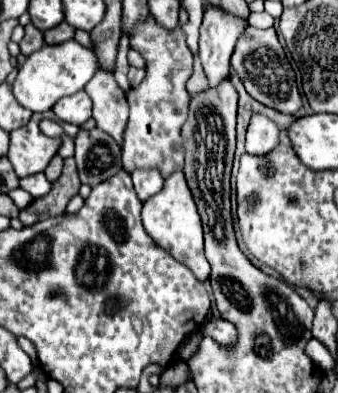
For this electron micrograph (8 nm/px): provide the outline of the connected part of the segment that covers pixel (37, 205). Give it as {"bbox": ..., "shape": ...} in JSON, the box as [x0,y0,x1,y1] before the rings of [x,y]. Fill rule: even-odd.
{"bbox":[19,158,79,226],"shape":[[[65,158],[63,162],[63,172],[61,176],[51,184],[49,194],[35,198],[33,204],[29,208],[23,208],[19,214],[19,220],[25,226],[31,226],[43,218],[49,216],[63,216],[65,208],[69,204],[69,200],[79,194],[79,176],[77,176],[77,168],[75,168],[75,160],[73,158]]]}

